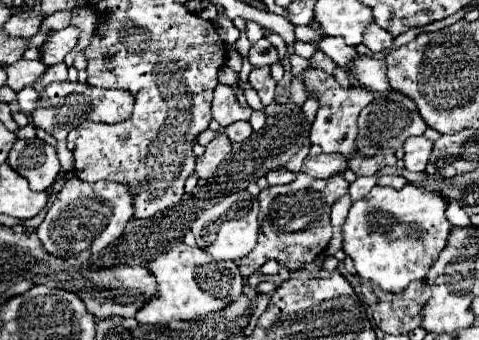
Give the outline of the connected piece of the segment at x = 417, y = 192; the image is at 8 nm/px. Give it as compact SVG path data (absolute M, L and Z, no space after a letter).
M407 183L403 189L379 187L375 185L363 199L355 201L349 209L347 221L343 225L343 251L353 259L357 275L361 279L373 281L383 291L399 295L411 281L421 281L427 277L429 267L435 263L439 253L447 245L451 223L445 217L447 201L441 193L433 193L419 185Z

